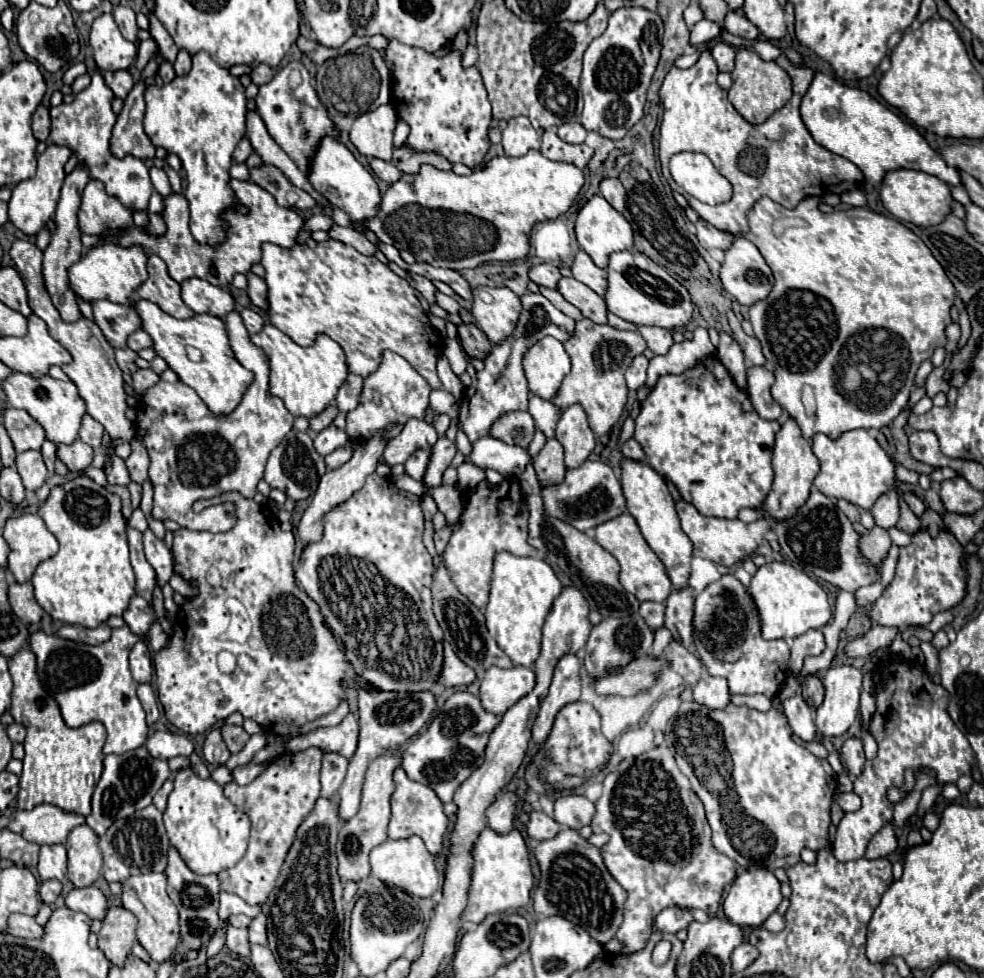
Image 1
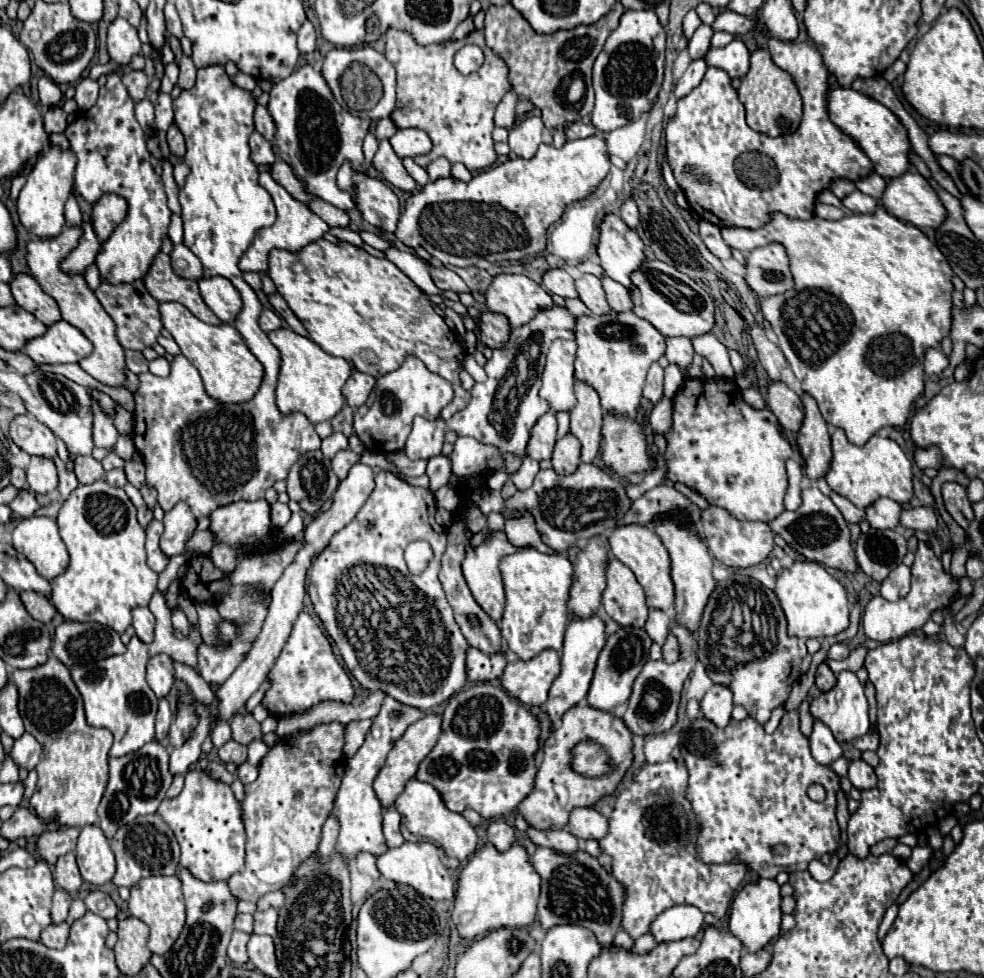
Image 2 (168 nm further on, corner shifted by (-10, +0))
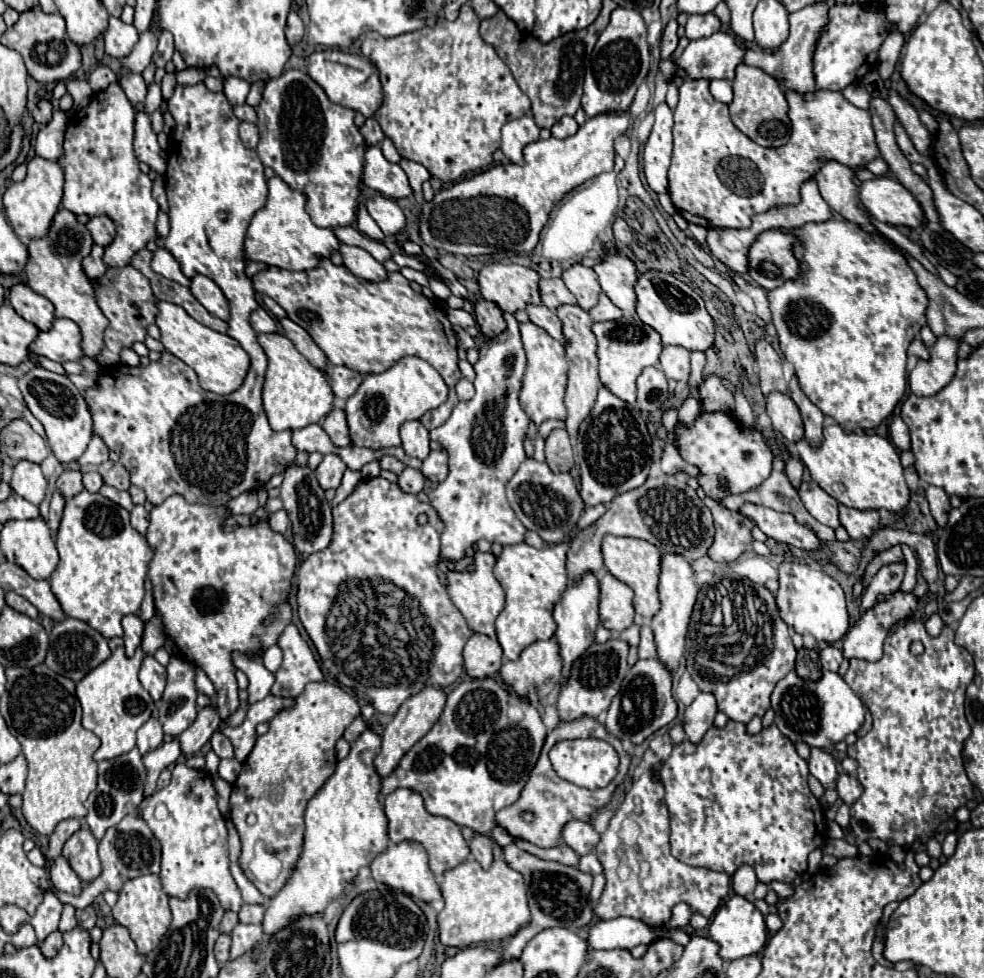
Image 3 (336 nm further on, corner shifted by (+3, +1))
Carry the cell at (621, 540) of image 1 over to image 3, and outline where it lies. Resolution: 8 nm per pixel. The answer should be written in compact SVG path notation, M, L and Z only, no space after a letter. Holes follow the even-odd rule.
M605 536L603 538L603 558L607 570L621 582L625 582L633 592L633 608L641 618L653 618L659 610L659 596L657 596L657 584L659 584L659 572L661 572L661 552L657 546L637 540L637 538L617 538L617 536Z

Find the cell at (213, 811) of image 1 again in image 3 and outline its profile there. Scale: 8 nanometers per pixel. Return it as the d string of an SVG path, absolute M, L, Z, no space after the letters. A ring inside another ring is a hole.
M179 762L173 770L169 786L157 790L153 796L141 802L139 816L147 822L155 838L161 842L163 858L159 878L167 896L187 900L193 888L205 888L219 898L223 910L239 912L243 900L229 872L227 826L217 808L217 792L207 770L193 770ZM157 806L165 806L165 812L157 814Z

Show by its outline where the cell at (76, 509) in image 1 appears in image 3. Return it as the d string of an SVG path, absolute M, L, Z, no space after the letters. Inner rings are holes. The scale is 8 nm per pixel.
M83 490L65 502L57 532L59 564L49 578L51 590L71 618L87 622L107 640L123 636L121 618L139 614L145 596L147 568L153 548L129 522L129 512L101 494Z

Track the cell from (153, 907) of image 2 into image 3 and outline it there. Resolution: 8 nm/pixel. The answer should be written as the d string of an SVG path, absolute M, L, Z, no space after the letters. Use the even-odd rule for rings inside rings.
M147 874L143 878L133 878L131 882L125 882L123 890L119 892L119 900L113 906L113 918L117 920L117 924L129 930L133 942L137 944L137 952L143 956L149 954L159 944L159 940L163 938L171 924L171 910L167 900L169 898L167 894L163 894L161 880L155 874Z

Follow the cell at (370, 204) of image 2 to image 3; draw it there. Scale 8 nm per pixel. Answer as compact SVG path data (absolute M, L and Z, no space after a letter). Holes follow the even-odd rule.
M375 196L367 202L367 210L369 210L371 218L379 224L379 228L383 230L385 236L397 234L405 228L405 214L399 208L397 200L393 200L393 198Z

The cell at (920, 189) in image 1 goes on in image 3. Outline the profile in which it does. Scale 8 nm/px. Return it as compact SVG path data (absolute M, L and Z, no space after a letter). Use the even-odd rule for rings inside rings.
M881 176L861 182L859 200L879 222L909 228L915 228L923 222L923 210L919 202L915 202L913 194L895 178Z

